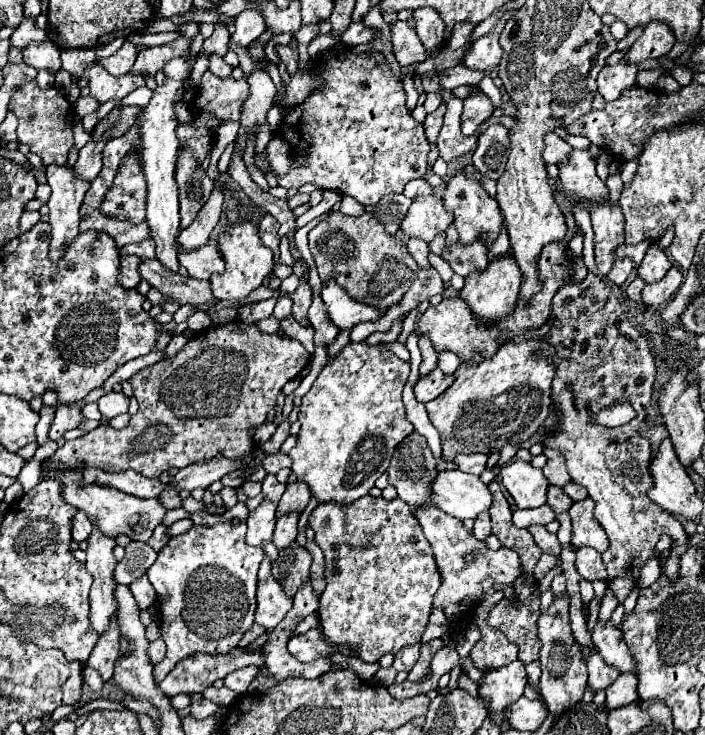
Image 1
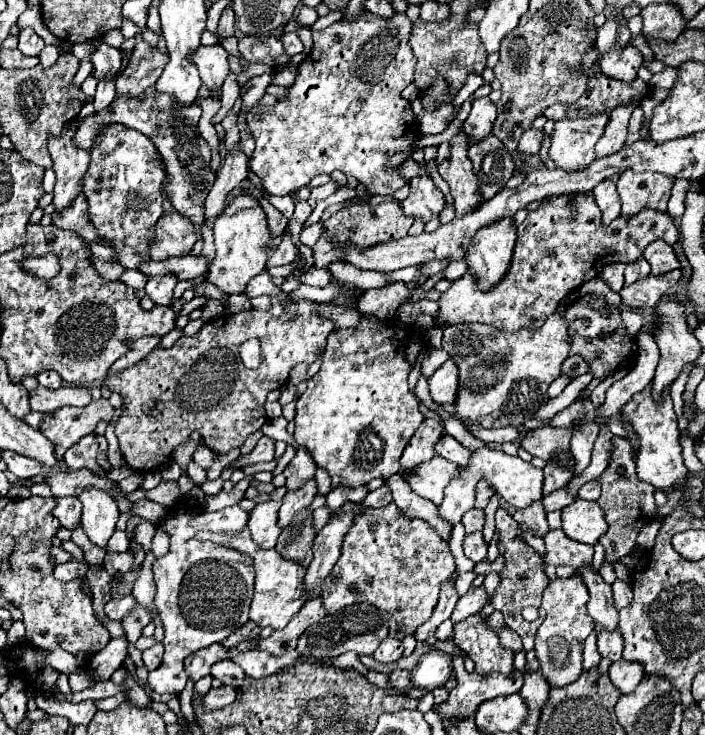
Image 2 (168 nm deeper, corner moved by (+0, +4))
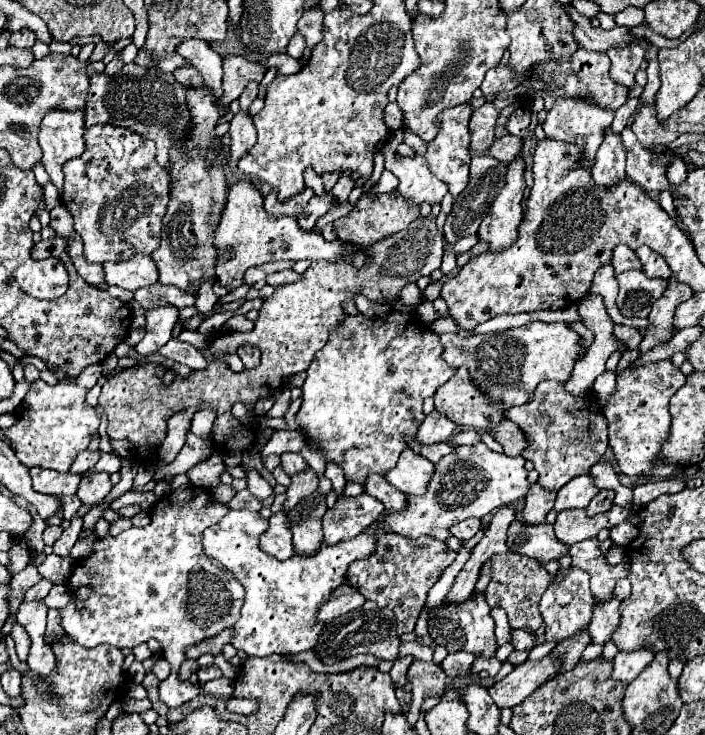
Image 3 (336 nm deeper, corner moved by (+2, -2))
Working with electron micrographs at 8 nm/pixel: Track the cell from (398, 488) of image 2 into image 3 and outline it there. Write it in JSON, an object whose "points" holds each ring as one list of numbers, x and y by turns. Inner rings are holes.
{"points":[[369,474,365,484,363,484,365,492,369,496,375,496,379,502,385,504,385,508,403,508,405,506,405,494,397,492,397,488,393,488,383,476,379,474]]}

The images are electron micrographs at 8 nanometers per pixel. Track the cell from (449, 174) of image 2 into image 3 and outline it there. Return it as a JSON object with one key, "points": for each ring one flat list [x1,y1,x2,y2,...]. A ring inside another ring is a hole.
{"points":[[465,104,465,106,457,106,457,108,449,108,449,110,443,110,439,116,437,116,437,124,439,124,439,132,435,136,435,140,431,140,427,144,427,152,425,152,425,158,429,162,429,168,431,172,441,178,443,182,449,184,449,192,453,194,453,198,459,196,461,190,465,190,467,182,469,182,469,162,471,162,471,156,469,156,469,130,467,130,467,124,469,124,469,118,471,118,471,106]]}

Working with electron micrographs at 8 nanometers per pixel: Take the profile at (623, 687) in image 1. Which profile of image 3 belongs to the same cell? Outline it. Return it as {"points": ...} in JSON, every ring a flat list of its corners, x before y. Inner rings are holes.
{"points":[[641,648,641,650,633,650,633,652,619,652,615,656,615,668,613,668,613,680,619,682,633,682,637,678,637,674,647,668,653,660,653,652,649,652,649,648]]}

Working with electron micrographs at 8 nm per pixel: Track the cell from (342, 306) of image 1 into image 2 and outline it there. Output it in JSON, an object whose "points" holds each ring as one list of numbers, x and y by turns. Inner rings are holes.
{"points":[[311,268,309,272,301,272,301,284,309,286,327,286,333,274,327,268]]}

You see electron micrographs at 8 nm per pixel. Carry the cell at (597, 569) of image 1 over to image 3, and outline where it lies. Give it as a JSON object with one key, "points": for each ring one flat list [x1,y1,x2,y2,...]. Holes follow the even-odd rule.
{"points":[[513,520,507,530,507,548,511,552,537,558,541,564,549,560,559,560,559,556,567,554,567,546,555,538,553,526,543,524,525,524,523,520]]}

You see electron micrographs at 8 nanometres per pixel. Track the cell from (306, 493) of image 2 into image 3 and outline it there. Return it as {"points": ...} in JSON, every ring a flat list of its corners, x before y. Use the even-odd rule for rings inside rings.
{"points":[[307,468,307,470,291,476,291,486,287,488,287,500,285,500,283,510,285,512,291,510,309,492,315,492,317,486,319,486,319,480,317,480,317,474,313,472,313,468]]}

